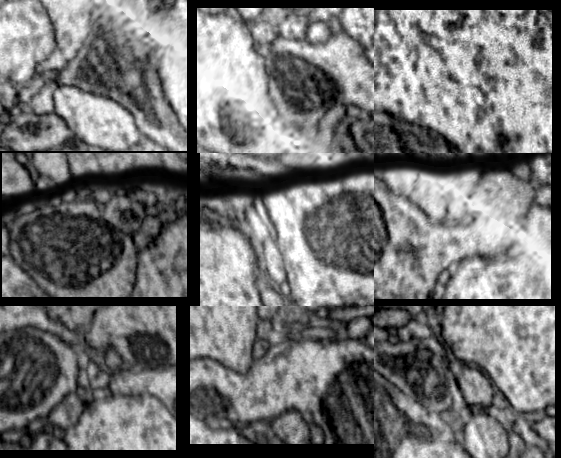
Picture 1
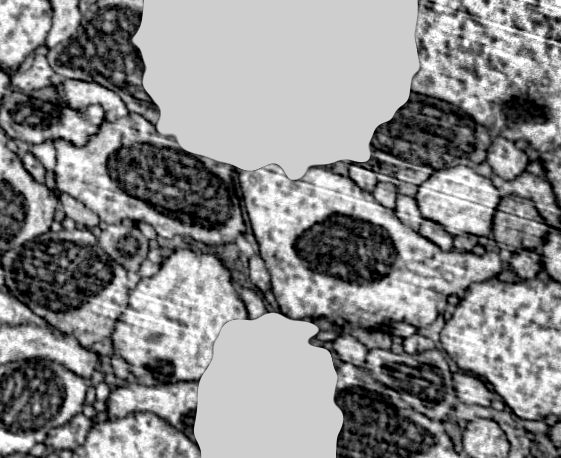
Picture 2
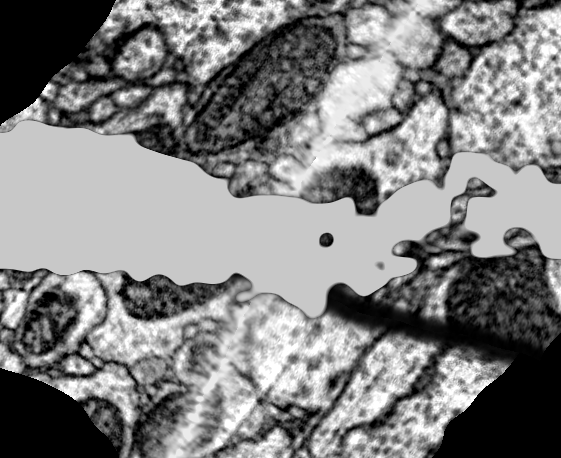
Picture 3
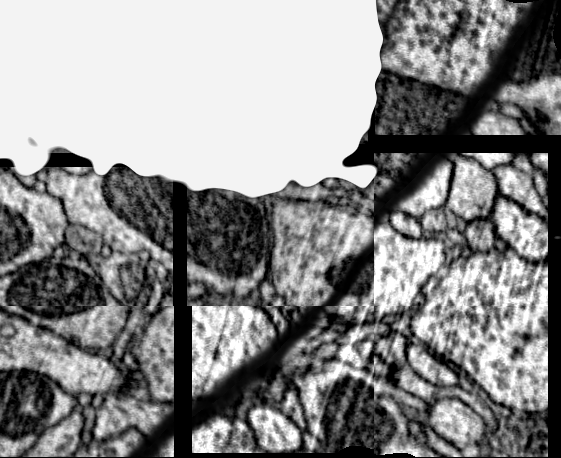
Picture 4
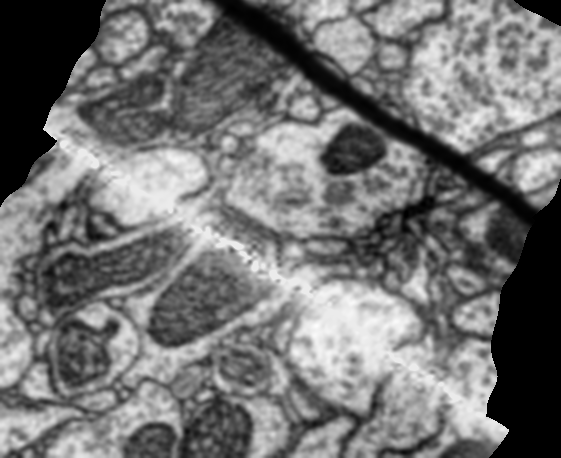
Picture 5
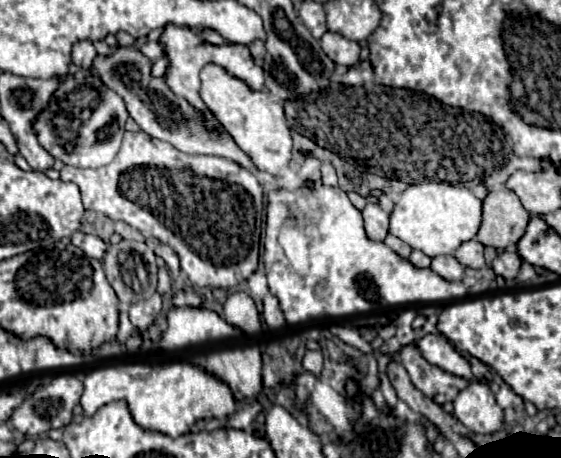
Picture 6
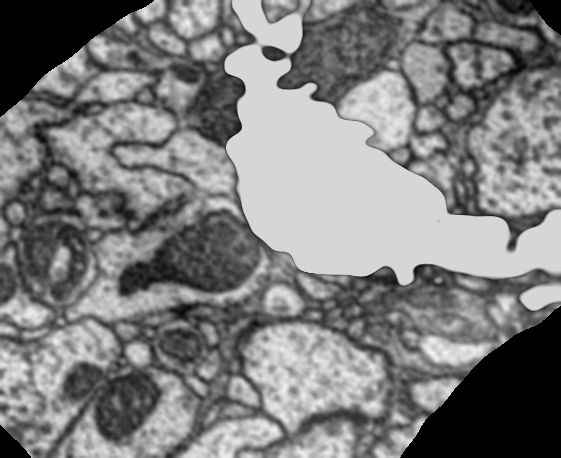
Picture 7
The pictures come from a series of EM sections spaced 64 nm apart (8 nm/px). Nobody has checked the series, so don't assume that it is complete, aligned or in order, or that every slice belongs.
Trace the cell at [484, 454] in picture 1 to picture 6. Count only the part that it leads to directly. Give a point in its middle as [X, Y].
[476, 408]

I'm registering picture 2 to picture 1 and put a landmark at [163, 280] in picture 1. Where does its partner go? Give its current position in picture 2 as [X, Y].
[158, 300]

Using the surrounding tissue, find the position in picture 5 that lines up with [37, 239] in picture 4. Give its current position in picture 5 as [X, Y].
[165, 426]

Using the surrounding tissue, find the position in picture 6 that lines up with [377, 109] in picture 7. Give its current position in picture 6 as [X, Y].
[435, 214]

